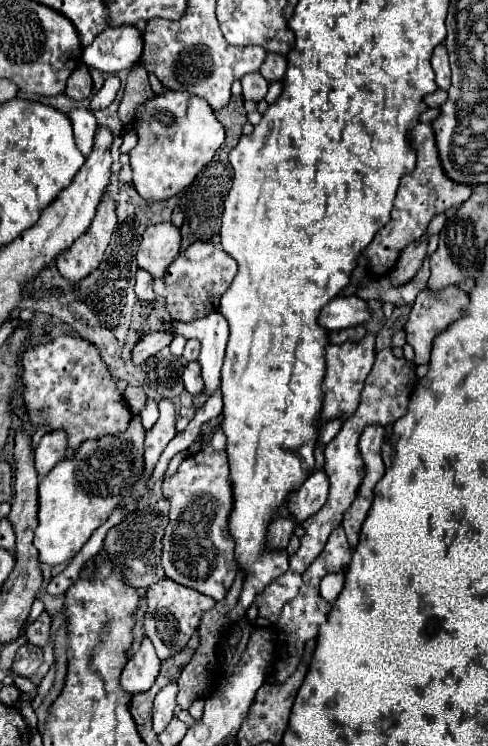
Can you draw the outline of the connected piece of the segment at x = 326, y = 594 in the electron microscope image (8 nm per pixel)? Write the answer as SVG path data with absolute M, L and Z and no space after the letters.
M338 572L338 574L326 574L326 578L320 580L320 596L324 600L328 600L330 604L338 598L338 594L342 592L344 588L344 574Z

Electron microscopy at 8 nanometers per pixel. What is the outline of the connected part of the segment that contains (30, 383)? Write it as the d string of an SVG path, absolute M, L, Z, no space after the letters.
M58 336L48 344L26 348L22 354L22 368L22 398L32 426L44 426L48 428L46 432L64 430L72 454L86 440L98 440L100 436L118 434L128 428L132 412L96 344L84 338Z

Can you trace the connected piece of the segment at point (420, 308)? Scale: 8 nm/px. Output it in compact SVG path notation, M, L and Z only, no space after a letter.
M456 286L454 288L444 288L442 292L430 292L430 288L424 288L414 306L412 306L412 312L408 316L408 322L404 326L406 330L406 342L414 348L414 360L416 360L416 366L424 368L428 366L430 362L430 348L432 348L432 340L444 332L452 322L456 322L460 316L462 316L462 310L464 306L468 304L468 296L466 292L458 290Z

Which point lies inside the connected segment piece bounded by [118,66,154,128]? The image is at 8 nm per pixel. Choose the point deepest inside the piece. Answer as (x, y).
(135, 94)

